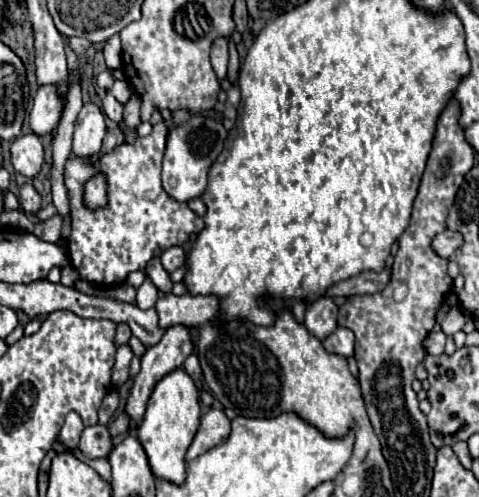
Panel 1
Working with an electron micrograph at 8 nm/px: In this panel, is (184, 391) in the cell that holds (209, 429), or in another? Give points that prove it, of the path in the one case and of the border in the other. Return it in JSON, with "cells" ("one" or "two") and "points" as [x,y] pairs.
{"cells":"two","points":[[186,462],[185,455],[199,430],[200,418],[204,411]]}

